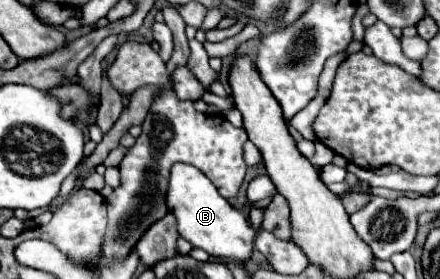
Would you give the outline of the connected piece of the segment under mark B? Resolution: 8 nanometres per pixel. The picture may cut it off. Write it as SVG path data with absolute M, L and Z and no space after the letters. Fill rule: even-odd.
M178 163L172 167L170 187L166 195L166 203L170 213L178 219L178 231L184 239L188 239L194 247L204 249L212 257L220 259L234 259L234 261L248 261L252 257L256 229L250 227L248 219L242 211L234 209L212 185L212 181L196 171L192 165Z

